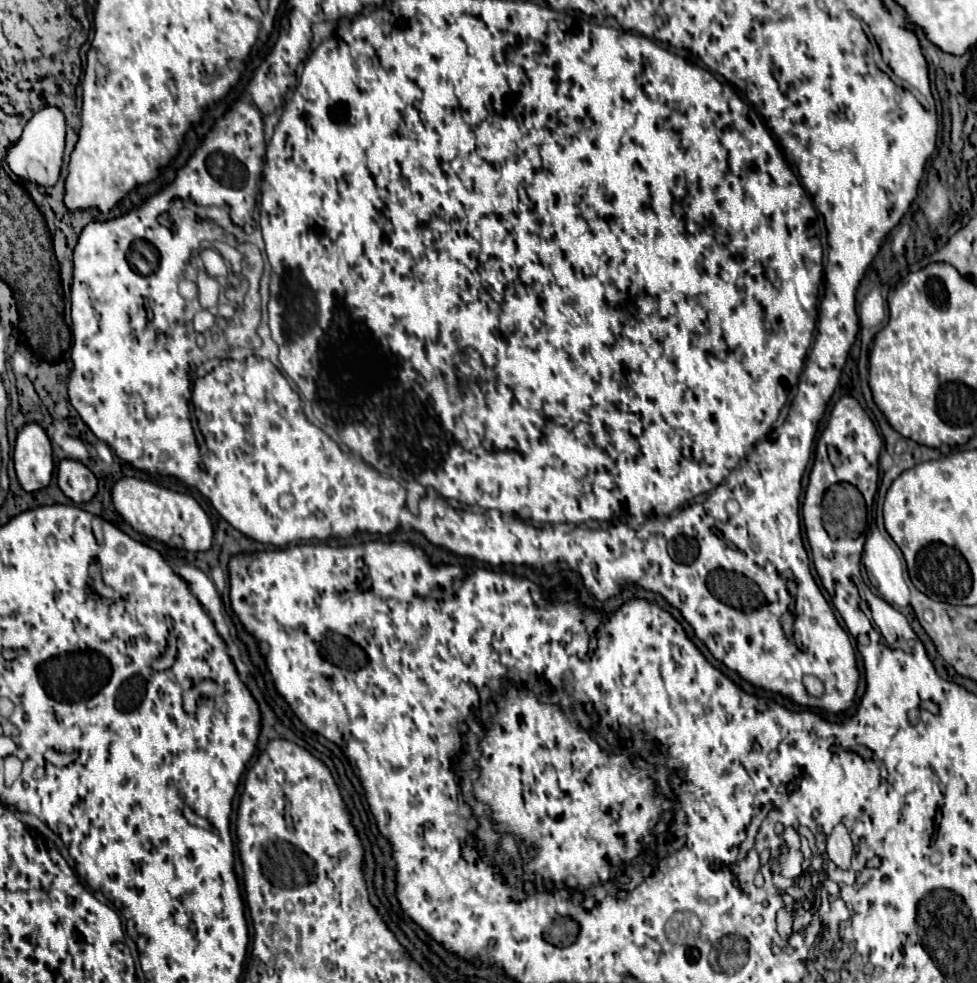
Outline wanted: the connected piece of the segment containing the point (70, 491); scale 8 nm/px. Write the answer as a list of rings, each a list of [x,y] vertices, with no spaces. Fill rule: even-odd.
[[[64,459],[58,465],[58,487],[62,493],[74,503],[90,501],[96,493],[96,477],[94,473],[76,459]]]

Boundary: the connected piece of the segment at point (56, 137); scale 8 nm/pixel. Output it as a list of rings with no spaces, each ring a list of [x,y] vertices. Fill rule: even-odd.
[[[46,105],[40,111],[34,113],[34,117],[26,123],[24,133],[18,143],[14,143],[8,151],[8,165],[10,169],[32,183],[38,185],[54,185],[60,175],[62,167],[62,153],[64,153],[64,133],[66,133],[66,123],[64,123],[64,113],[58,107]]]

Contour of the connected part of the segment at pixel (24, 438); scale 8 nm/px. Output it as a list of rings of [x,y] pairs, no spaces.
[[[28,423],[16,437],[14,467],[24,491],[44,489],[54,471],[52,445],[38,423]]]

